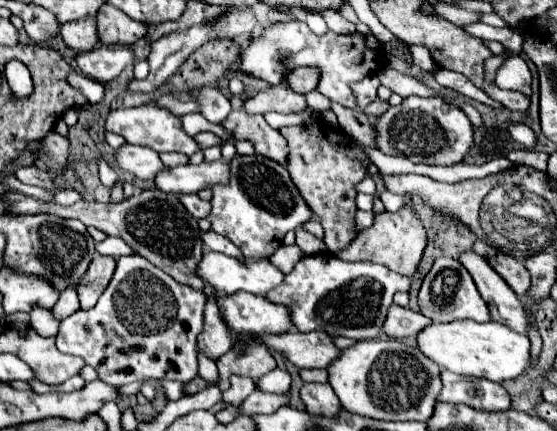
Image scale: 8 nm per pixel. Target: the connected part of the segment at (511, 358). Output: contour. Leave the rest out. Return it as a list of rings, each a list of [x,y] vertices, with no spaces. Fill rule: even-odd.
[[[454,320],[448,324],[430,324],[418,334],[418,348],[438,366],[474,378],[486,378],[492,382],[514,380],[532,366],[530,340],[504,324],[494,320],[478,324],[474,320]]]

